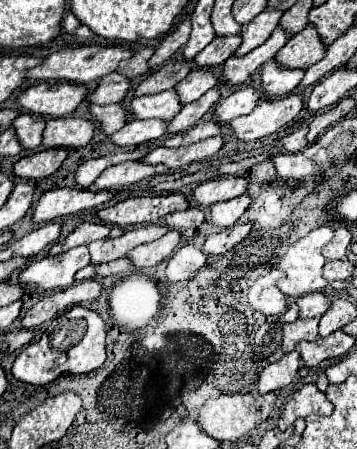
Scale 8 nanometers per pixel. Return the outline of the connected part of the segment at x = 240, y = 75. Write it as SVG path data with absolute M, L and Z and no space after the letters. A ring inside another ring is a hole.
M276 28L274 34L258 48L254 48L250 54L246 56L230 56L226 62L224 62L224 70L222 70L222 76L226 80L228 86L238 86L242 82L246 82L262 64L266 64L268 60L272 60L278 50L292 38L292 34L284 32L284 28Z

